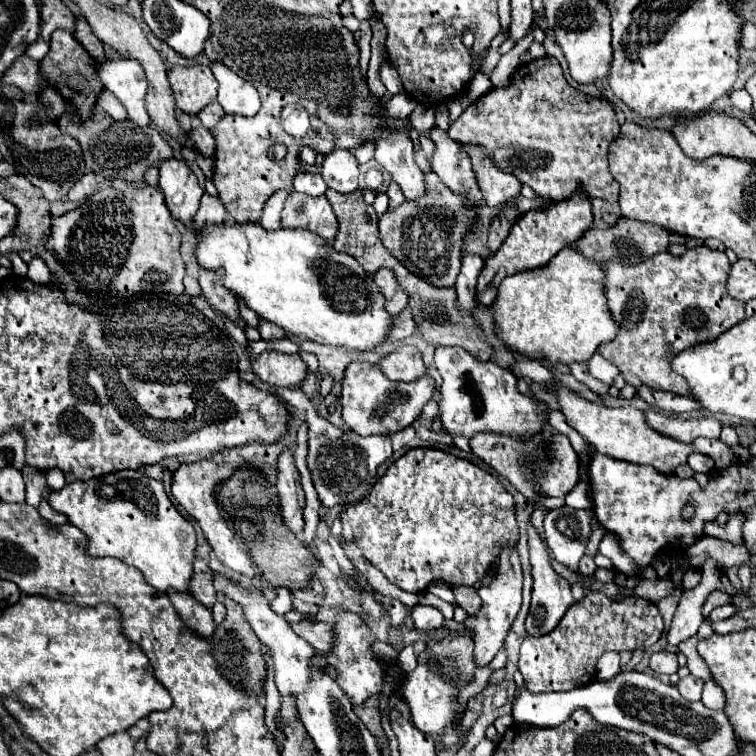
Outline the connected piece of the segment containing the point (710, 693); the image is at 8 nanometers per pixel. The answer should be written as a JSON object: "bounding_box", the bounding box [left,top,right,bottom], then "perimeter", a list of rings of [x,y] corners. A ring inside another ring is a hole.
{"bounding_box":[702,680,724,712],"perimeter":[[[708,680],[706,686],[704,686],[702,704],[706,704],[706,708],[718,710],[718,712],[724,708],[724,694],[722,694],[722,688],[720,688],[714,680]]]}

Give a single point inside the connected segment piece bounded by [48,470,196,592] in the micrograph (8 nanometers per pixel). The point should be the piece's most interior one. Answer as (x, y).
(133, 520)

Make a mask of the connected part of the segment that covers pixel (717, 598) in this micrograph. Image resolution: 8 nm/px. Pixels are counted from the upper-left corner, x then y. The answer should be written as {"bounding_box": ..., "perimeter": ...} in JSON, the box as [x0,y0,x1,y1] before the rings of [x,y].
{"bounding_box":[702,590,732,616],"perimeter":[[[714,590],[714,592],[710,592],[708,598],[706,598],[704,608],[702,608],[702,614],[708,616],[708,614],[712,612],[712,608],[716,608],[716,606],[720,606],[720,604],[728,604],[730,600],[732,600],[730,594],[726,594],[726,592],[722,592],[722,590]]]}

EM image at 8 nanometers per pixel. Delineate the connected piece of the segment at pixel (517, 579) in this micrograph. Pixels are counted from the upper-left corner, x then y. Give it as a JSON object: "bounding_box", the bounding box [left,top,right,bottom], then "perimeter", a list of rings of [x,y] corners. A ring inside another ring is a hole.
{"bounding_box":[464,546,522,668],"perimeter":[[[510,546],[502,548],[500,558],[498,558],[498,574],[490,586],[478,590],[478,596],[482,598],[482,608],[478,610],[478,614],[468,617],[464,626],[474,632],[474,636],[472,636],[474,662],[478,668],[484,668],[494,660],[496,652],[504,646],[504,640],[506,640],[506,636],[512,628],[512,622],[520,610],[520,604],[522,604],[522,568],[520,568],[516,548],[510,548]]]}

